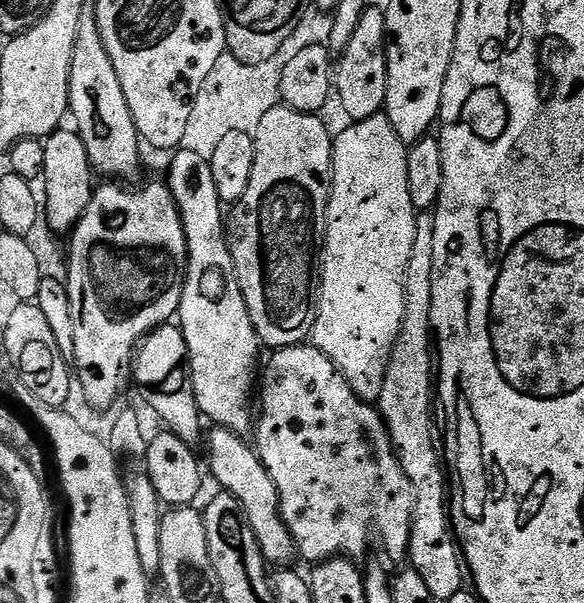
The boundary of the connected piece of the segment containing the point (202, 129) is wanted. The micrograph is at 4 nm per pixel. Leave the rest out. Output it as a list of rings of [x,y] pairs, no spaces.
[[[312,6],[301,11],[298,26],[294,26],[294,34],[290,34],[290,38],[286,38],[286,42],[278,46],[278,54],[274,54],[274,58],[266,58],[266,62],[247,64],[225,50],[222,58],[214,62],[214,70],[210,70],[202,90],[198,90],[198,94],[192,99],[190,122],[186,126],[180,148],[185,152],[211,158],[214,149],[218,147],[218,141],[225,134],[231,134],[233,130],[255,133],[258,122],[262,122],[262,118],[266,118],[266,114],[270,114],[270,110],[281,103],[282,70],[286,70],[290,58],[306,50],[306,46],[327,45],[331,29],[331,15]]]

